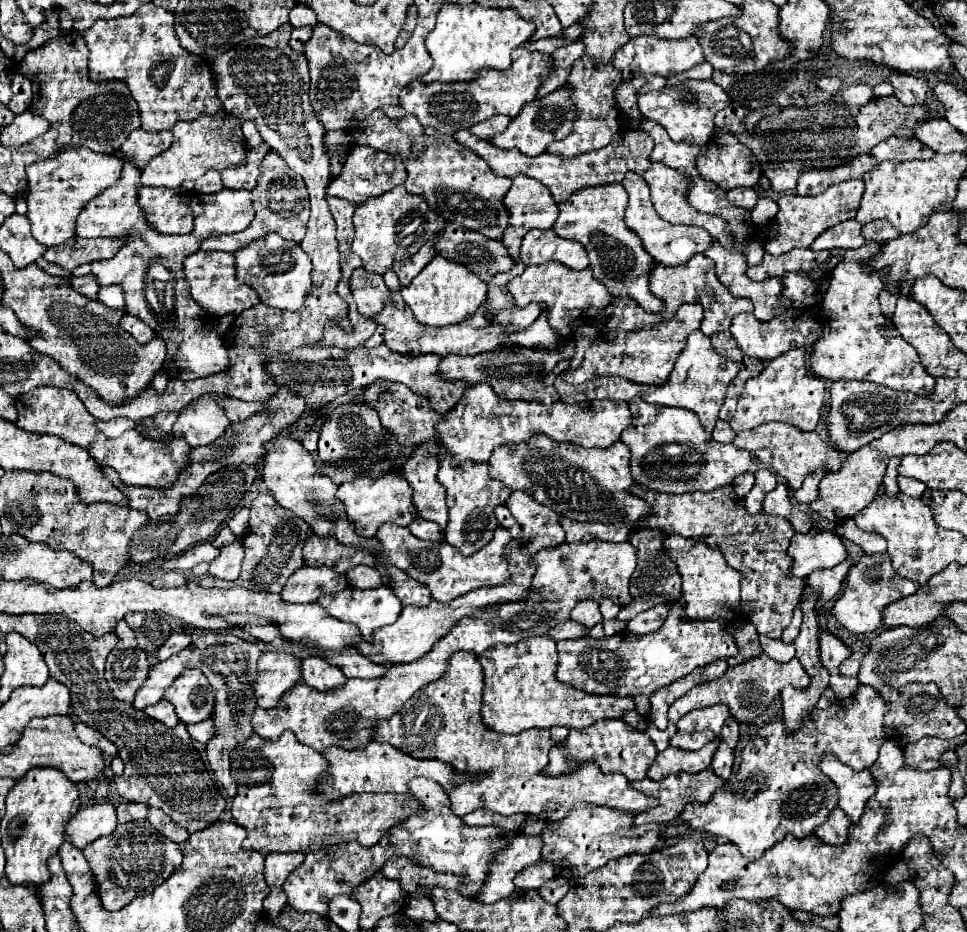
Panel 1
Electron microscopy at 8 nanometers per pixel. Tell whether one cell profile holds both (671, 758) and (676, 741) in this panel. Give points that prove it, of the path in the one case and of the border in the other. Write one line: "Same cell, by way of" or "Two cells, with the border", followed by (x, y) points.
Two cells, with the border (670, 746), (688, 751), (697, 751), (710, 743), (710, 741), (713, 741), (717, 736)

